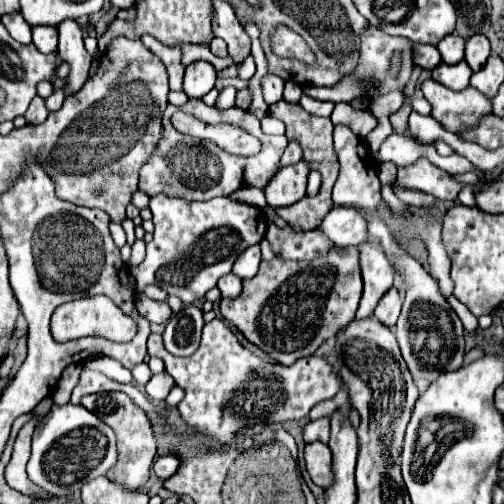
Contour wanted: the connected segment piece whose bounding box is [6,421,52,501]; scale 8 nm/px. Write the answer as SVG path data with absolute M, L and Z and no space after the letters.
M30 421L20 429L16 443L14 443L12 459L6 467L6 481L10 487L14 487L16 491L20 491L24 495L38 495L48 501L52 497L48 493L40 491L40 487L36 487L26 475L26 463L28 463L28 455L30 455L30 437L32 437L34 427L36 427L36 421Z

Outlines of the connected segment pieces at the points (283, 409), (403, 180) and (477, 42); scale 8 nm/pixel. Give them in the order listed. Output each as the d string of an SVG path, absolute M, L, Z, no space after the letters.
M220 319L204 325L202 341L194 355L176 357L168 353L162 335L154 333L148 337L148 355L160 357L166 371L174 377L174 383L184 389L186 395L178 405L184 423L222 445L232 443L238 431L248 427L248 423L270 425L298 421L306 417L316 403L332 399L342 387L336 371L324 357L304 357L290 367L264 361L242 347Z
M418 159L412 167L400 167L396 181L404 187L430 193L442 201L454 201L464 187L462 183L456 183L446 171L432 165L428 159Z
M476 33L466 41L466 63L472 71L478 71L490 57L490 41Z

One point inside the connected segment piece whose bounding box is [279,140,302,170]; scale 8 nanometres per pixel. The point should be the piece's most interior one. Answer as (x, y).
(293, 153)

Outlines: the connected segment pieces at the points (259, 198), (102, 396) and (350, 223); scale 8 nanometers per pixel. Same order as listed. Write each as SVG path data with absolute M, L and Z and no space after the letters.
M246 187L246 189L240 189L236 191L234 195L230 195L232 199L238 199L238 201L244 201L244 203L250 203L250 205L256 205L256 207L264 207L266 205L266 199L264 199L264 191L262 189L256 189L256 187Z
M94 393L82 397L80 403L106 425L110 425L118 437L118 463L106 473L106 477L114 483L124 485L126 489L140 489L149 480L154 459L154 431L146 413L124 393Z
M334 207L320 225L335 247L357 246L368 239L366 217L354 207Z

